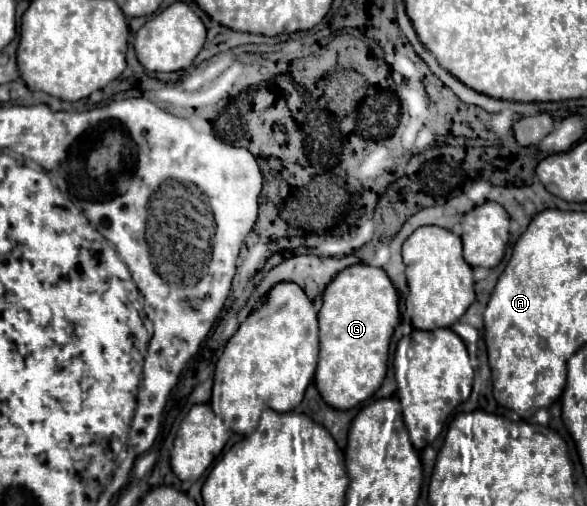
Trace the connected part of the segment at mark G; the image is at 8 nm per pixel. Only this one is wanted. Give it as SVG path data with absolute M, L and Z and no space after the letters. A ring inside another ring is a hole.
M352 265L346 271L340 271L334 277L334 283L324 291L324 303L318 313L320 321L320 359L316 367L316 389L322 399L334 409L352 409L358 403L366 401L374 395L374 391L382 385L386 377L386 361L388 361L388 347L394 335L394 327L400 323L400 309L398 309L398 293L390 281L390 277L370 265Z

